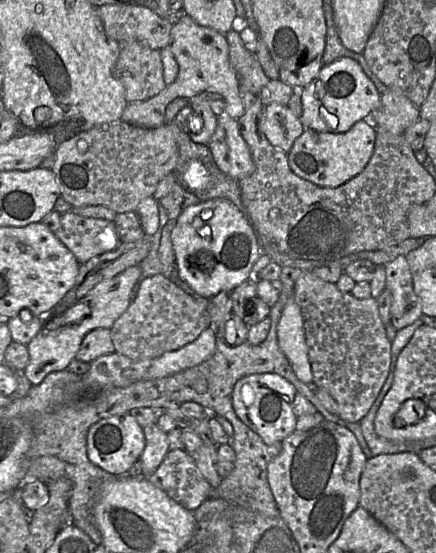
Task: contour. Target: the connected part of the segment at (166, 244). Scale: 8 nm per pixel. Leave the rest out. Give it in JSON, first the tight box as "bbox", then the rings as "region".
{"bbox":[158,219,210,308],"region":[[[169,219],[163,227],[160,245],[158,249],[159,259],[162,264],[162,274],[172,280],[184,292],[191,295],[192,298],[205,308],[209,303],[210,298],[205,298],[196,293],[186,282],[180,279],[177,266],[174,270],[174,248],[172,244],[171,234],[175,227],[177,219]]]}

